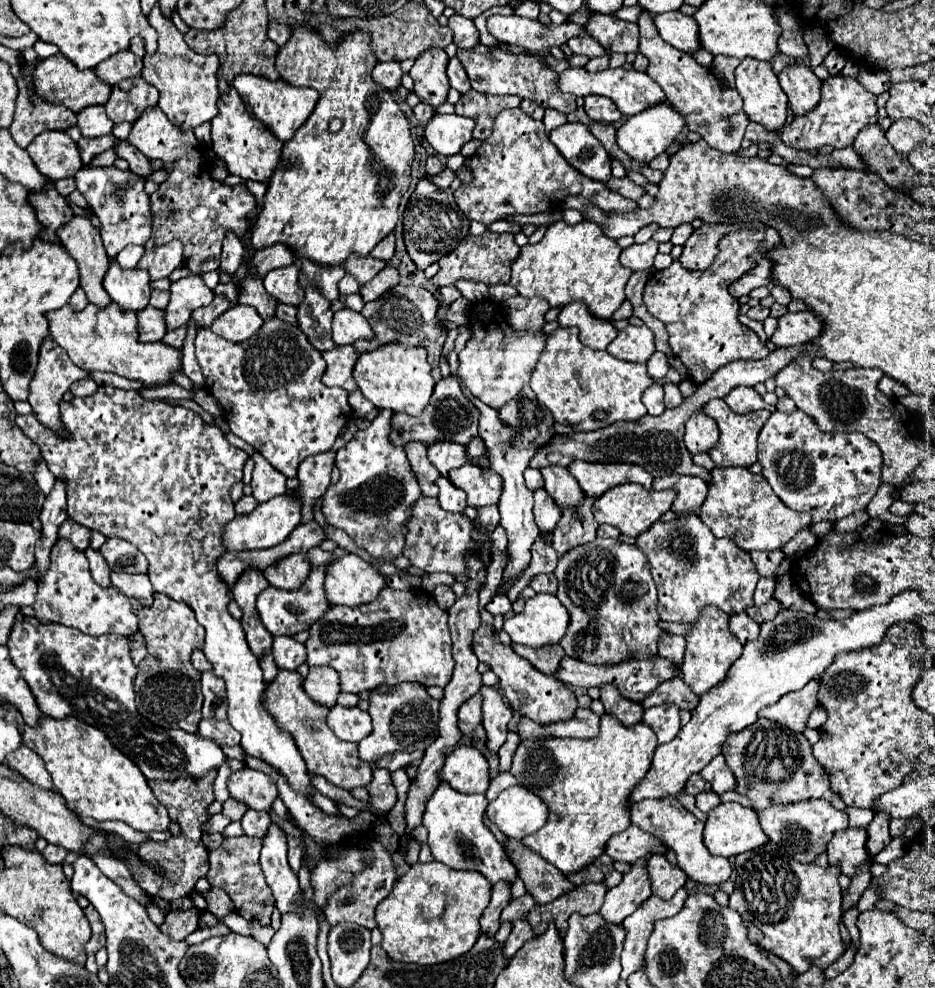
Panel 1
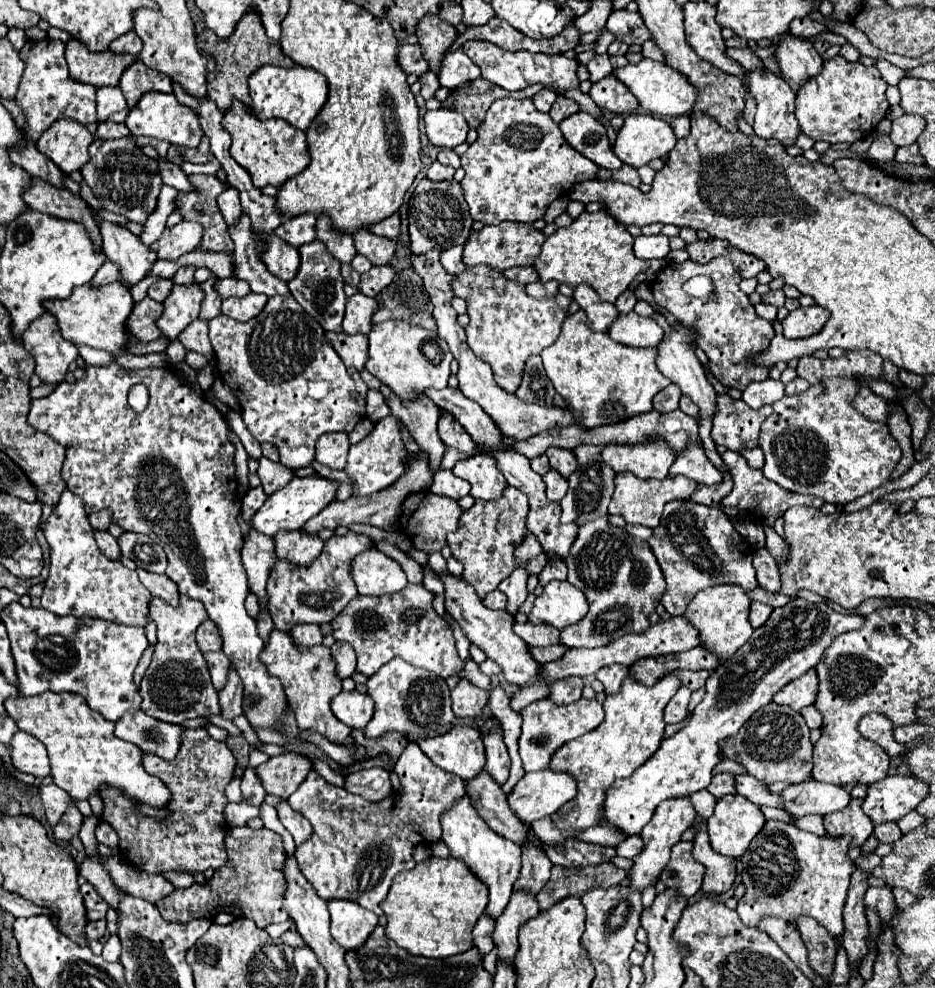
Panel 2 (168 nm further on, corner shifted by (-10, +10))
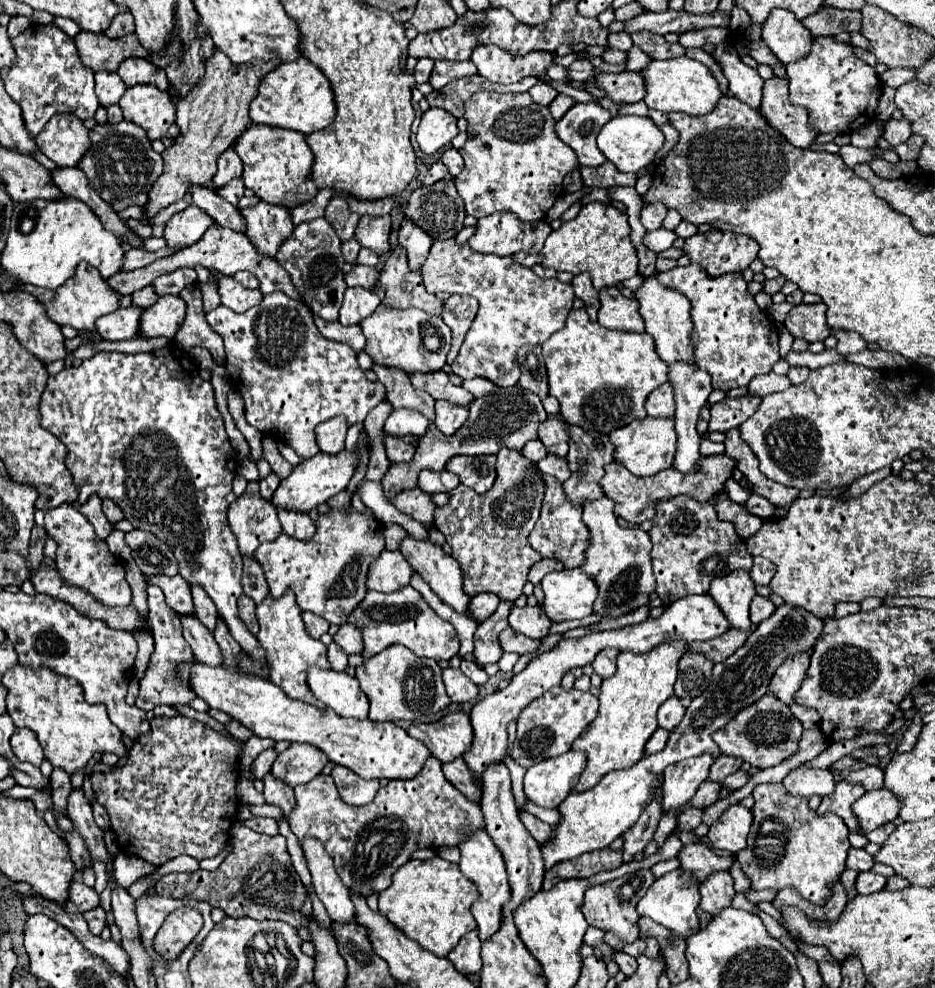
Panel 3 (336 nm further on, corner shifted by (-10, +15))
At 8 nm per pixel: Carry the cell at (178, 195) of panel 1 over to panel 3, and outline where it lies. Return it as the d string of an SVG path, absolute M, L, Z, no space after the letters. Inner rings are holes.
M154 85L128 87L118 105L124 111L124 119L142 127L150 141L163 137L176 139L180 133L176 125L176 103L170 101L166 91L154 89Z

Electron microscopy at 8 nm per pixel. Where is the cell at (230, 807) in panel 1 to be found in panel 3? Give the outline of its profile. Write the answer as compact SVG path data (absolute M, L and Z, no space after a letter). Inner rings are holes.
M266 749L266 751L262 751L262 753L254 759L254 763L252 763L252 773L254 773L254 777L256 777L256 779L262 779L262 777L270 771L270 767L272 767L272 763L274 763L276 757L278 757L276 749Z

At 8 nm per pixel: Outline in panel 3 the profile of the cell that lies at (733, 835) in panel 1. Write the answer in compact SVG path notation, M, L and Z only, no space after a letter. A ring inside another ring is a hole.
M736 803L728 807L718 821L710 825L708 839L712 847L724 849L730 853L738 853L746 847L746 837L752 825L752 813L744 805Z

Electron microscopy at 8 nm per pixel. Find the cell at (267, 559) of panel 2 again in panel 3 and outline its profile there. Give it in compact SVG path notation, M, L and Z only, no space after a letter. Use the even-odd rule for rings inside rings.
M250 481L246 491L228 507L228 523L234 531L240 553L254 557L258 545L278 539L282 533L276 509L258 493L258 481Z

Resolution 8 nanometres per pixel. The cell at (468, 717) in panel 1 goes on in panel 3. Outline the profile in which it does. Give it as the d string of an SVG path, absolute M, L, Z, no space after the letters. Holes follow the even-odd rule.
M444 669L442 681L446 685L446 693L454 703L466 703L478 697L478 687L460 671L460 669Z

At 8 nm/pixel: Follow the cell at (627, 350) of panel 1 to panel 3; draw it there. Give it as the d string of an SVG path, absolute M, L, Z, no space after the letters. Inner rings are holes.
M604 287L600 291L600 311L598 323L610 329L642 333L644 321L638 313L638 301L624 297L618 287Z

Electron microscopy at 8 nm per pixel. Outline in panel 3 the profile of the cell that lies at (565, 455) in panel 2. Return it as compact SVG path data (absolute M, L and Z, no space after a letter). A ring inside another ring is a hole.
M548 417L544 423L540 423L538 439L542 439L548 453L566 457L570 435L568 435L568 427L562 417Z

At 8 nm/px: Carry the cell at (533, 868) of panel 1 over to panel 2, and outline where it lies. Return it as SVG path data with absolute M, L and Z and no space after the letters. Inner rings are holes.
M482 772L478 778L466 784L466 792L470 794L472 804L484 818L484 822L500 836L516 842L520 848L526 846L528 830L518 818L514 818L514 814L510 814L510 808L504 802L506 794L498 786L498 782L488 772Z

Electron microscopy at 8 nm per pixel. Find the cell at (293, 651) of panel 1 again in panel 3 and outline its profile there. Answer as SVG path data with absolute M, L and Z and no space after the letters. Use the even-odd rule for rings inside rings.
M304 613L304 623L306 623L306 631L310 633L310 637L314 639L320 639L324 633L328 633L328 621L318 617L318 615L312 615L312 613Z

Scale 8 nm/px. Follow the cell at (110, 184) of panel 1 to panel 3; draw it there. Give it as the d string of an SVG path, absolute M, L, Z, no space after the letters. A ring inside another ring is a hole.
M130 121L104 123L90 129L92 147L86 151L78 167L86 173L90 185L114 209L122 211L128 205L144 205L150 187L162 175L162 155L150 145L144 129Z

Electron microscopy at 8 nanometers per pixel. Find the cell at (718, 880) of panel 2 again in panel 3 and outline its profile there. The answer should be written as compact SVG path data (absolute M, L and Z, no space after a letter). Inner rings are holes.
M728 871L722 873L712 873L702 885L700 885L700 909L710 913L710 915L718 915L722 909L732 905L732 899L736 895L734 891L734 881L730 877Z

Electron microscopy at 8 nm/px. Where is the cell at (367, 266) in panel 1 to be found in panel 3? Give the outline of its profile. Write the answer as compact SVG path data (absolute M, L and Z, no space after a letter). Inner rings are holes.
M362 215L358 229L356 229L356 239L360 241L362 247L372 249L376 255L384 255L390 251L390 243L388 243L388 235L390 235L390 215Z

